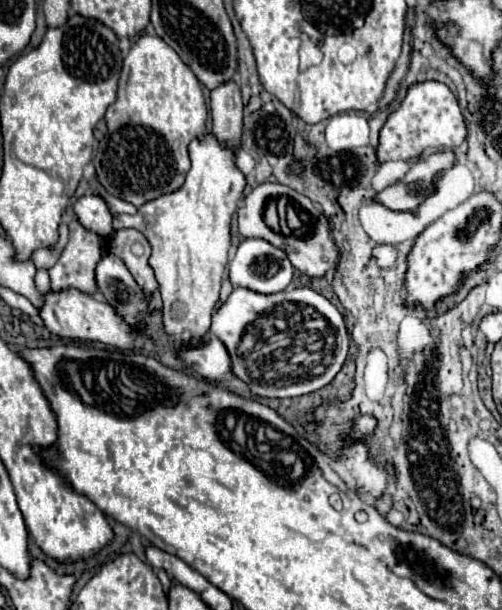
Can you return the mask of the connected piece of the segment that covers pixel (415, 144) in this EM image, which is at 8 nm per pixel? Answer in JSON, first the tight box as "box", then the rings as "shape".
{"box":[376,81,468,163],"shape":[[[440,81],[412,83],[400,107],[394,113],[390,113],[384,127],[380,129],[376,159],[378,163],[408,161],[408,159],[416,159],[426,149],[454,149],[466,141],[466,135],[468,129],[462,109],[448,85]]]}

